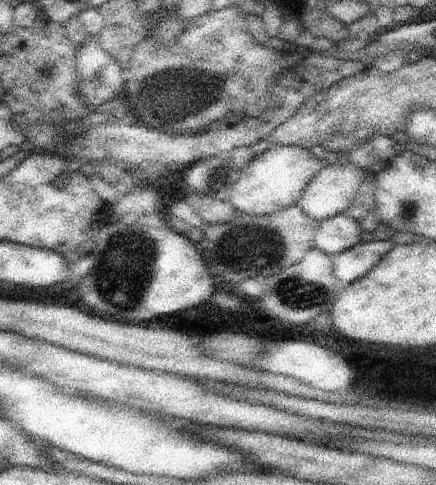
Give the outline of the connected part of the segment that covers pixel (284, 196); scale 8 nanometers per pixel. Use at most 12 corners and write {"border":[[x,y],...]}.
{"border":[[301,146],[255,156],[231,188],[245,214],[295,206],[325,160]]}

